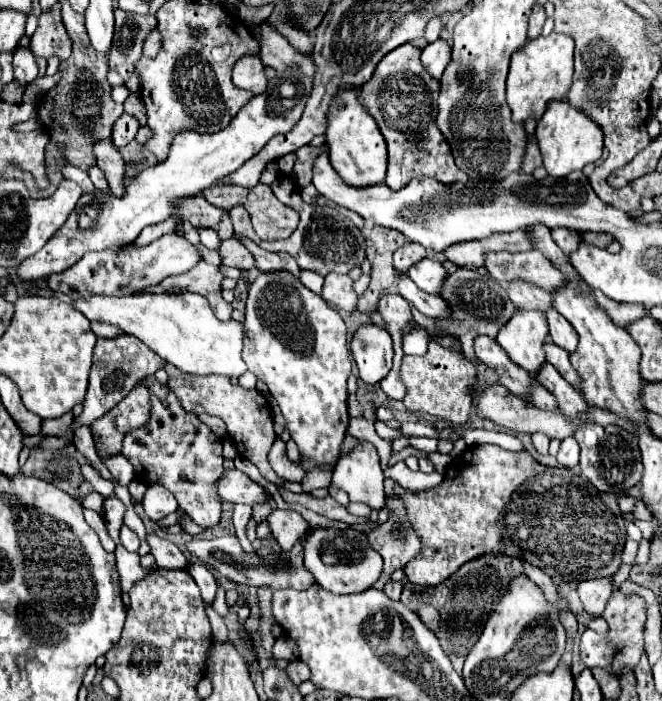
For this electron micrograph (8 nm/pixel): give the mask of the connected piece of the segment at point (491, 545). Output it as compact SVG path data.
M477 445L473 447L473 451L465 451L463 455L459 455L459 459L455 459L449 469L445 471L445 479L437 485L437 487L431 487L427 491L409 491L399 486L393 479L385 478L384 491L387 496L399 497L407 509L407 519L409 523L413 525L413 529L417 529L419 537L421 537L421 551L419 555L415 555L405 567L403 567L403 573L407 577L407 581L415 583L415 585L439 585L443 583L451 573L455 573L455 569L459 569L459 565L483 555L483 553L489 553L489 551L501 551L501 553L507 553L511 557L519 557L523 561L529 561L533 563L535 567L543 569L555 583L563 583L563 581L575 581L579 583L579 577L581 581L585 579L595 579L595 577L613 577L621 565L621 553L623 553L623 545L625 545L625 519L619 511L619 497L613 495L613 493L601 493L597 491L587 479L583 479L581 475L575 475L573 471L565 469L565 467L547 467L547 465L541 465L537 463L527 451L505 451L497 445Z

